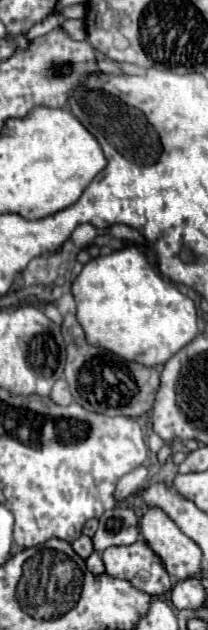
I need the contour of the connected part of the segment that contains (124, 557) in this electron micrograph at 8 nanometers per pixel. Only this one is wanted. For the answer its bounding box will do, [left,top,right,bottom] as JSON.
[102,540,172,596]

